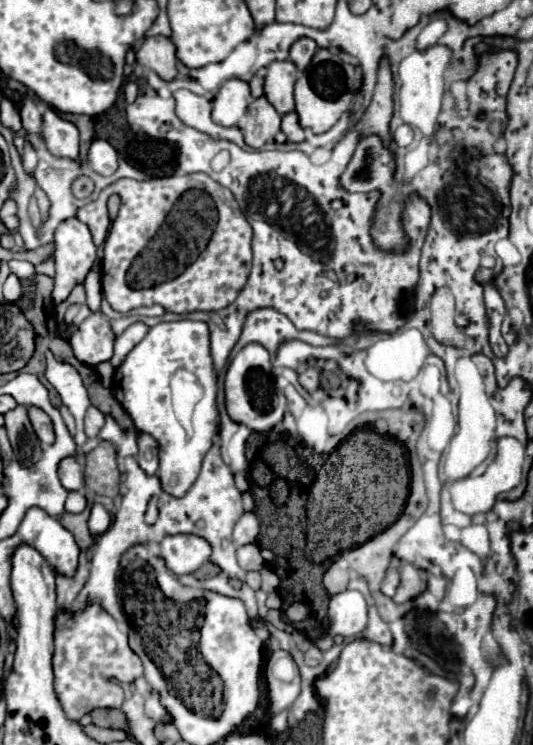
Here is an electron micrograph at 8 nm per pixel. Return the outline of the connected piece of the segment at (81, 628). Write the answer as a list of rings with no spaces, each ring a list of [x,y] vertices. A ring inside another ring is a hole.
[[[86,602],[86,606],[78,612],[70,610],[58,610],[56,614],[56,632],[54,632],[54,690],[56,696],[70,720],[80,720],[84,714],[92,712],[94,708],[120,708],[124,702],[124,690],[120,684],[112,682],[116,680],[136,680],[142,672],[140,658],[130,650],[128,636],[120,632],[116,620],[96,602]]]

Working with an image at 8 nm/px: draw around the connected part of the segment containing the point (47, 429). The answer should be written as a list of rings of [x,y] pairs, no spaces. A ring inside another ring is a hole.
[[[28,406],[28,418],[30,418],[32,426],[34,426],[36,436],[38,436],[44,444],[52,444],[52,440],[54,440],[54,430],[52,430],[52,422],[50,422],[48,414],[42,412],[42,410],[36,408],[36,406]]]

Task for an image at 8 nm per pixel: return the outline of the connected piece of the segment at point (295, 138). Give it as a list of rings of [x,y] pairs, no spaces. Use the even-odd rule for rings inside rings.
[[[288,112],[288,116],[282,118],[282,132],[286,134],[286,138],[290,142],[304,142],[304,130],[298,122],[298,114],[296,112]]]

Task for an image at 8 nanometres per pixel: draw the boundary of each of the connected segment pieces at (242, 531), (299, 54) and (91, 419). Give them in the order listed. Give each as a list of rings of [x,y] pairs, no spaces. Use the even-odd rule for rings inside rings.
[[[244,512],[234,526],[232,538],[236,544],[248,544],[254,542],[256,536],[258,536],[258,518],[254,512]]]
[[[300,38],[300,40],[290,48],[290,60],[298,66],[298,70],[304,70],[304,68],[310,64],[312,56],[316,54],[316,50],[318,50],[318,46],[316,46],[314,40],[310,40],[310,38]]]
[[[90,406],[88,412],[86,412],[86,436],[88,438],[98,436],[98,432],[100,432],[102,426],[104,426],[104,414],[98,408]]]

